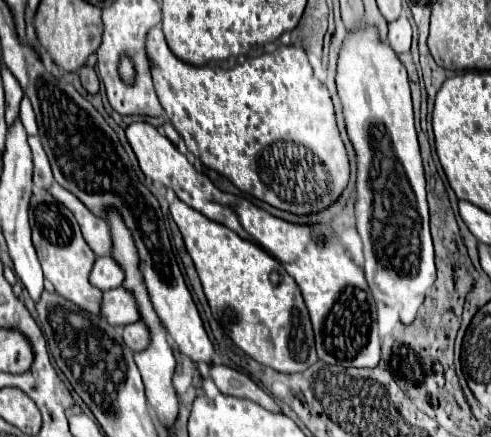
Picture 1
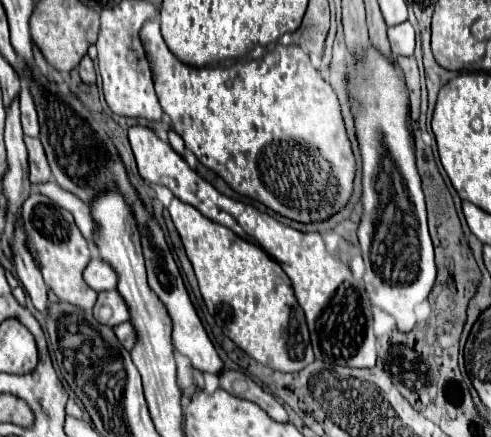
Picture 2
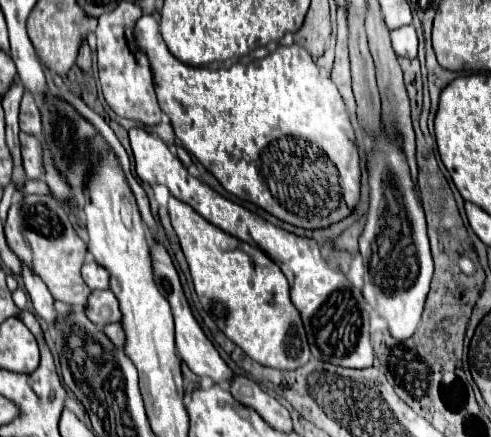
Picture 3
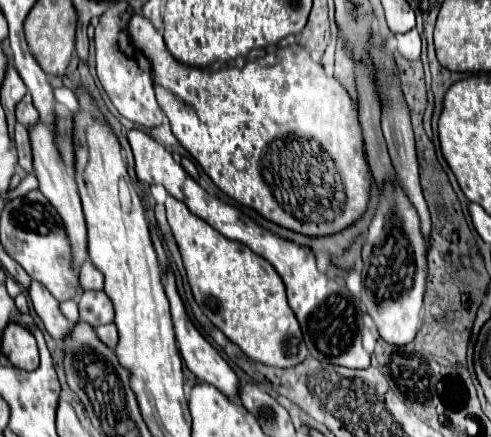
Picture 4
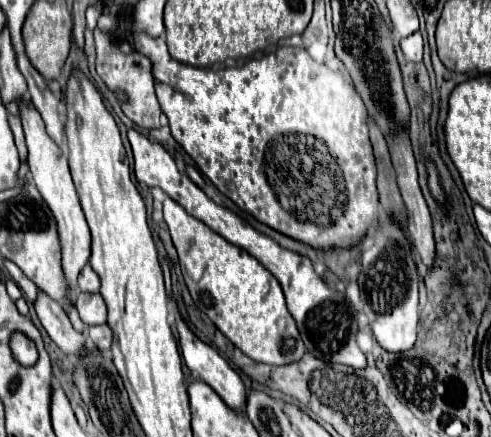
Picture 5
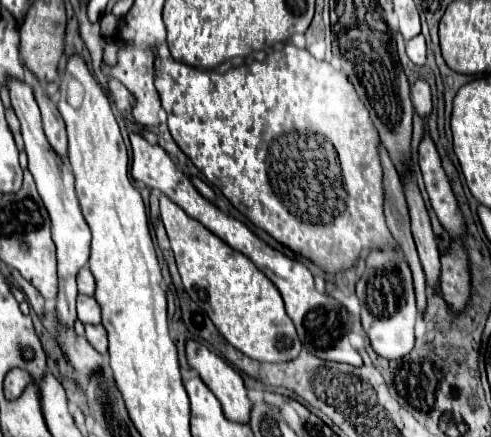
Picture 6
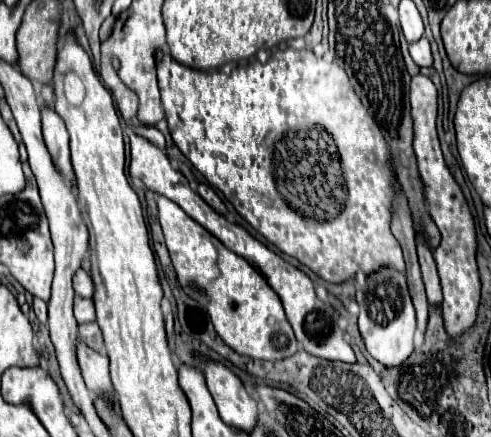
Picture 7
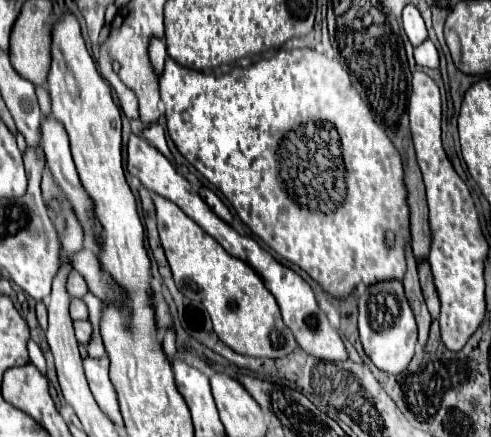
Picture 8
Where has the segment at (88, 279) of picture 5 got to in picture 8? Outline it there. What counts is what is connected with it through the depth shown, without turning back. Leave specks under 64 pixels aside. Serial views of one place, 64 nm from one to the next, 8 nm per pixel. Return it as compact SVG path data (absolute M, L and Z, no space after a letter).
M70 272L70 274L68 274L68 280L66 280L66 290L68 290L70 296L82 298L82 296L88 292L88 286L86 286L84 278L82 278L78 272Z

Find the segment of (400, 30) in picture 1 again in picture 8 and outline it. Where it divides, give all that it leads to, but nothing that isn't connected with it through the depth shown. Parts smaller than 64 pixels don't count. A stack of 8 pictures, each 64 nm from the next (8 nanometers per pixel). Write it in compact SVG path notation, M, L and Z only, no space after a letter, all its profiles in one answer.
M432 40L422 42L422 44L414 50L414 58L416 58L416 64L418 64L418 66L424 66L424 68L438 68L438 66L440 66L438 50L436 50L436 46L432 44Z

